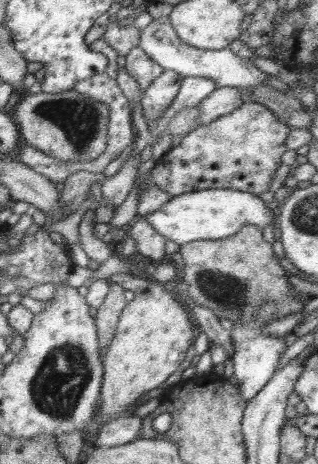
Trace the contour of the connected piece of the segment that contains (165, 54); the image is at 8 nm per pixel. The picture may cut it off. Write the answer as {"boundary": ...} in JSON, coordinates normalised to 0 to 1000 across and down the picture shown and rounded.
{"boundary":[[[531,34],[481,41],[450,65],[440,65],[437,82],[434,99],[516,151],[541,151],[579,166],[657,168],[676,177],[679,190],[745,188],[761,192],[840,183],[840,159],[786,129],[733,114],[720,101],[695,108],[638,108],[582,95],[538,56]]]}

